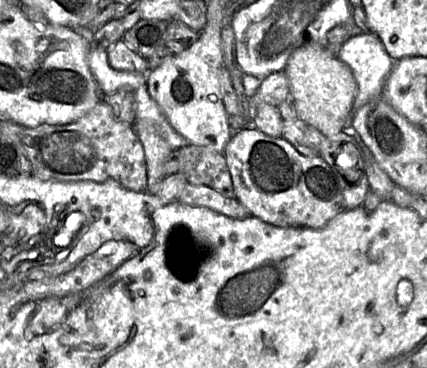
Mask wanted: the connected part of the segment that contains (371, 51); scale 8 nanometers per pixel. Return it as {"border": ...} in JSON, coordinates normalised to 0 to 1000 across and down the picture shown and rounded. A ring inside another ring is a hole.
{"border":[[[852,87],[822,98],[806,114],[792,158],[822,185],[836,226],[836,258],[817,307],[808,351],[824,359],[824,332],[834,304],[857,280],[895,258],[897,231],[925,166],[911,152],[885,98]]]}

